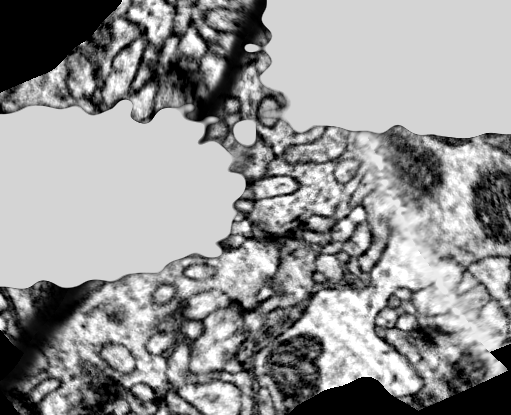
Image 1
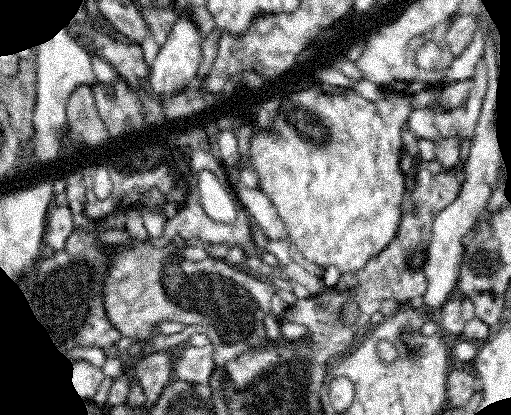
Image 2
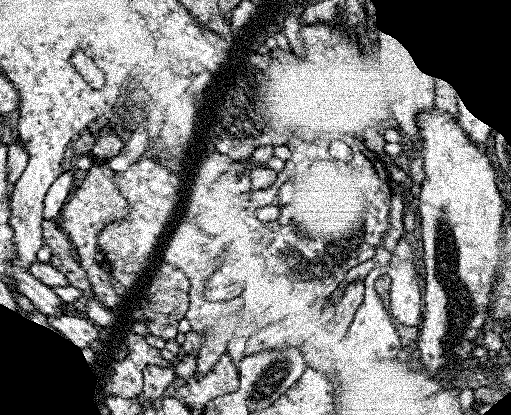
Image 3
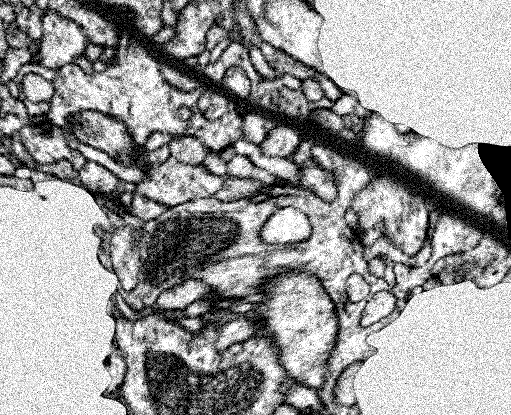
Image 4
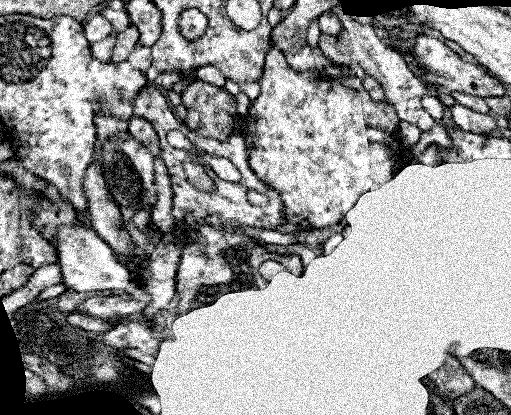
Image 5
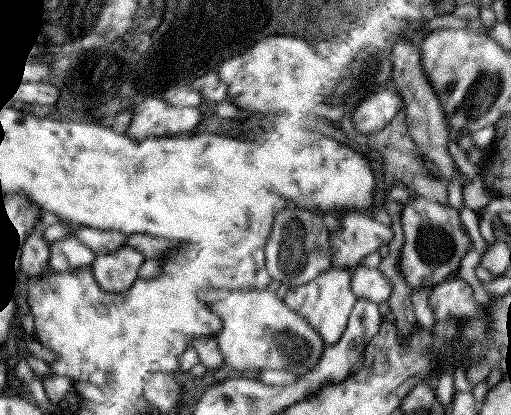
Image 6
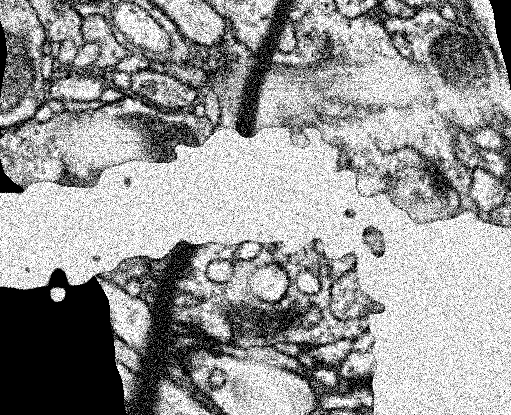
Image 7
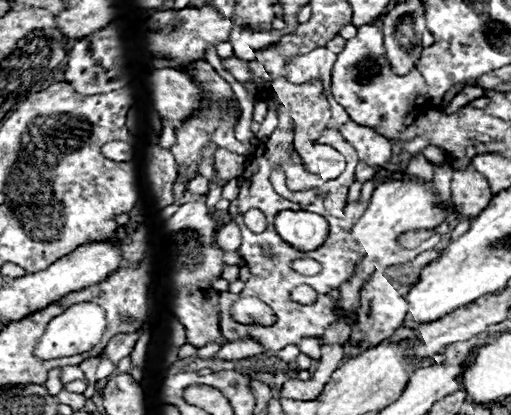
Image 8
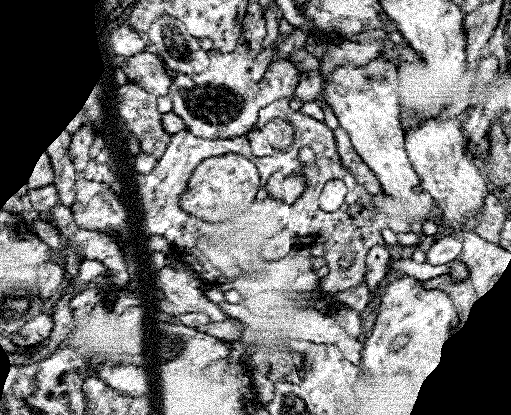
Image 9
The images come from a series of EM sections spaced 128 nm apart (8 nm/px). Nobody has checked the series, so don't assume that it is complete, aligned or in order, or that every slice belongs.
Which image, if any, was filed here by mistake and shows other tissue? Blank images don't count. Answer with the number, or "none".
6

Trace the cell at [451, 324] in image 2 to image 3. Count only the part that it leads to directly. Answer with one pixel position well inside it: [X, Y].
[19, 163]

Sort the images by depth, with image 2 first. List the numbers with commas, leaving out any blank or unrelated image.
2, 5, 3, 7, 8, 9, 4, 1

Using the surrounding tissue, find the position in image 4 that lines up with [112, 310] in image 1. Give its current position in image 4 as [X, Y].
[351, 289]

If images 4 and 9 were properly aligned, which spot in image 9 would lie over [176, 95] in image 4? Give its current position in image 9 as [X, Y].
[198, 220]

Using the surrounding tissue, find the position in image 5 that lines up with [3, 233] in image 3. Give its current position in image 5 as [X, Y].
[404, 69]

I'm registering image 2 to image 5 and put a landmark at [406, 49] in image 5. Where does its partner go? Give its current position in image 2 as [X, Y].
[499, 222]

